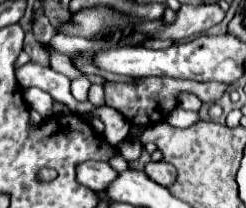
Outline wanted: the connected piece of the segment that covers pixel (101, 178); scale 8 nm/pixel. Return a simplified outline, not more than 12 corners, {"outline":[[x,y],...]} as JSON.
{"outline":[[83,162],[77,180],[105,192],[117,172],[105,162]]}

